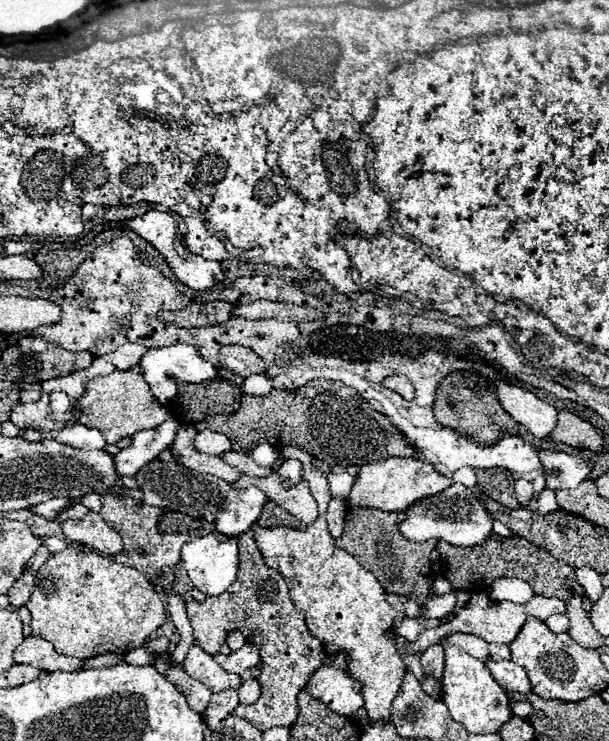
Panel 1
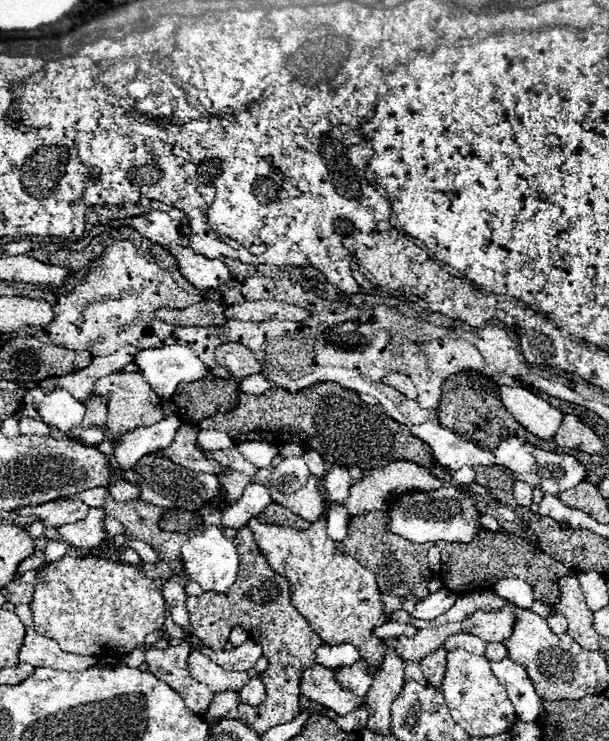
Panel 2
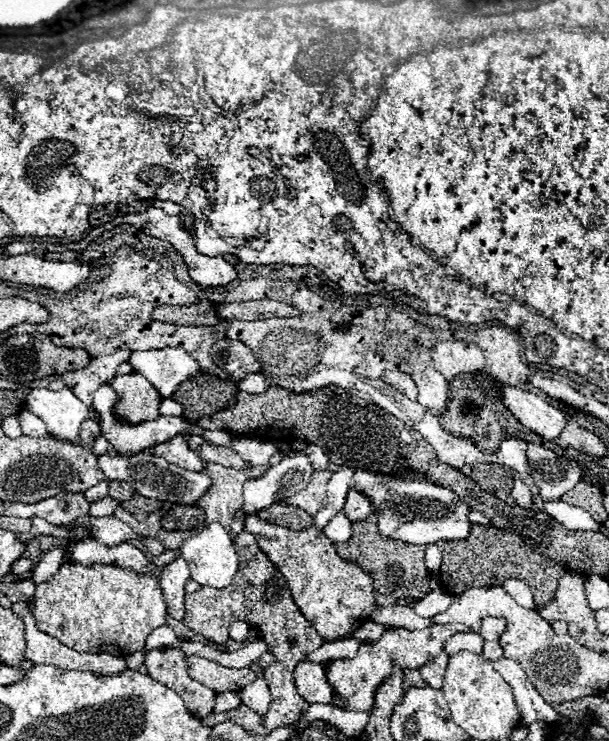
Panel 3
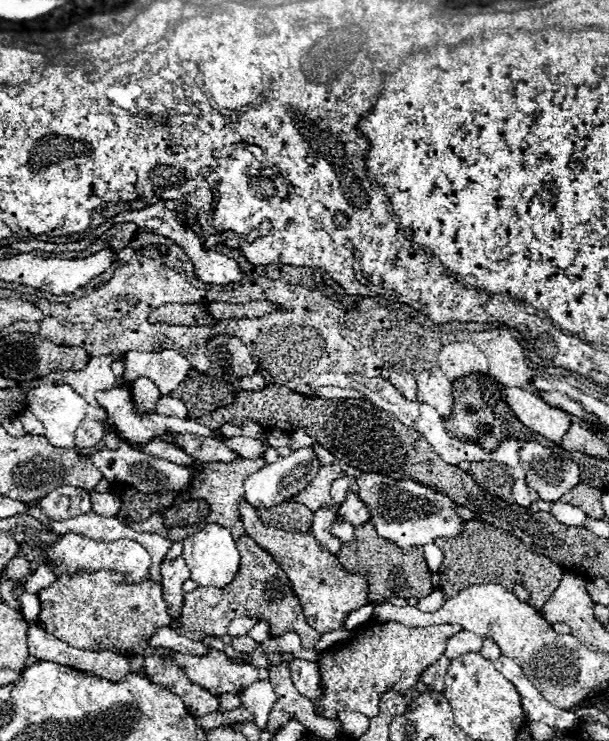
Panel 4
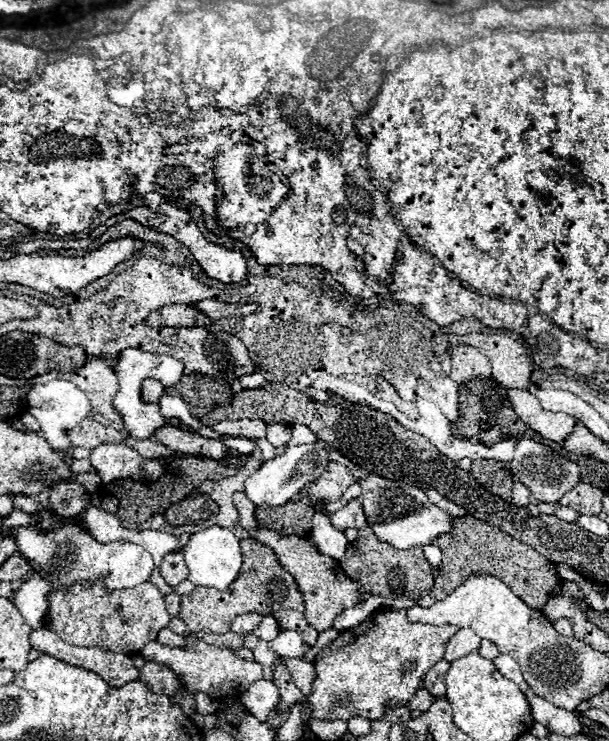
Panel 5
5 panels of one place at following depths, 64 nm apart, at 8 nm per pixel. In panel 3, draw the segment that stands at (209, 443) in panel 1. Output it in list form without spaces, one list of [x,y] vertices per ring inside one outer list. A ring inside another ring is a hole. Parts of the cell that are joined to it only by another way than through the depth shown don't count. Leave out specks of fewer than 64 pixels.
[[[206,430],[202,434],[202,438],[208,438],[208,442],[212,442],[212,446],[232,446],[232,436],[224,430]]]

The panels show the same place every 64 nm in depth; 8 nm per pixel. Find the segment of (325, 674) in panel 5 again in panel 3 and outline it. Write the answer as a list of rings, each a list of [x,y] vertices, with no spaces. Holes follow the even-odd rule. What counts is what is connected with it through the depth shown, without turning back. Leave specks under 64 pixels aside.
[[[434,624],[430,628],[424,630],[388,630],[384,632],[384,636],[376,642],[362,642],[358,656],[352,660],[334,660],[324,664],[326,666],[326,676],[328,682],[332,682],[334,690],[346,698],[348,702],[348,710],[362,710],[372,714],[372,702],[374,702],[374,692],[378,688],[378,684],[390,676],[392,670],[392,660],[396,660],[396,664],[400,664],[402,668],[420,668],[424,662],[428,662],[430,658],[434,658],[438,652],[444,650],[446,640],[456,634],[456,632],[464,632],[468,630],[468,626],[464,624]]]

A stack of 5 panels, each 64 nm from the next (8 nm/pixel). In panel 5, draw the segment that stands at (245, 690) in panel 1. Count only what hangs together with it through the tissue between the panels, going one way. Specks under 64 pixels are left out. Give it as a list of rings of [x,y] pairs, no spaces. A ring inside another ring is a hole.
[[[258,680],[248,686],[248,690],[240,696],[240,702],[248,706],[248,712],[264,722],[268,714],[278,706],[278,690],[272,680]]]

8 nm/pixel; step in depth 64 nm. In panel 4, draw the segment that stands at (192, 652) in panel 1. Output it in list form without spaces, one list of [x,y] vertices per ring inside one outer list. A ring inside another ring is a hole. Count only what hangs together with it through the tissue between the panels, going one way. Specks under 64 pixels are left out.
[[[146,648],[142,656],[150,654],[172,654],[176,658],[176,664],[186,672],[186,676],[194,682],[200,684],[202,688],[208,688],[212,694],[222,696],[222,694],[240,694],[244,686],[252,684],[258,680],[258,670],[246,662],[246,664],[230,664],[226,654],[218,650],[210,650],[208,656],[184,656],[176,650],[168,648]]]

